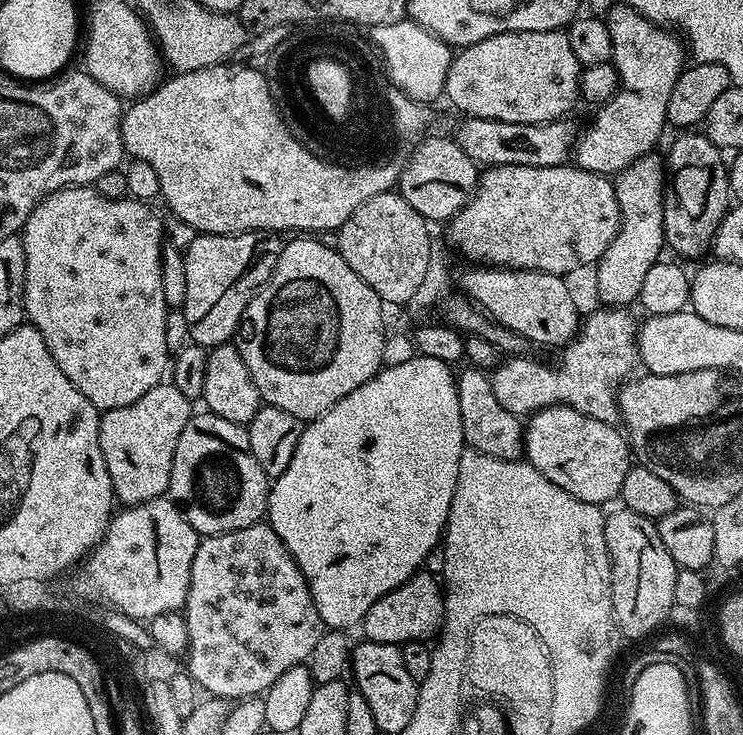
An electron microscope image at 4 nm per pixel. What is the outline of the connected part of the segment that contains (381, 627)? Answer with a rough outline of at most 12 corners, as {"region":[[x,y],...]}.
{"region":[[421,570],[378,598],[364,640],[431,641],[443,625],[441,581]]}

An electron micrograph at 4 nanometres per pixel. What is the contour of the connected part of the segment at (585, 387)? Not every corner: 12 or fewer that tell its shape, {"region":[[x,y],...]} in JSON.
{"region":[[624,306],[583,317],[557,364],[532,354],[490,372],[521,418],[565,404],[619,425],[641,363]]}

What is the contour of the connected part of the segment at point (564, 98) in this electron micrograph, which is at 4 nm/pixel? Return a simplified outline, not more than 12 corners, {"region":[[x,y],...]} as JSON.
{"region":[[567,31],[503,32],[452,57],[465,117],[569,115],[582,65]]}

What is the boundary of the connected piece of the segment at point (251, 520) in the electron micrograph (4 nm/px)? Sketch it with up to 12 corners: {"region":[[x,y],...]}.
{"region":[[189,418],[167,495],[201,537],[265,519],[243,427]]}

